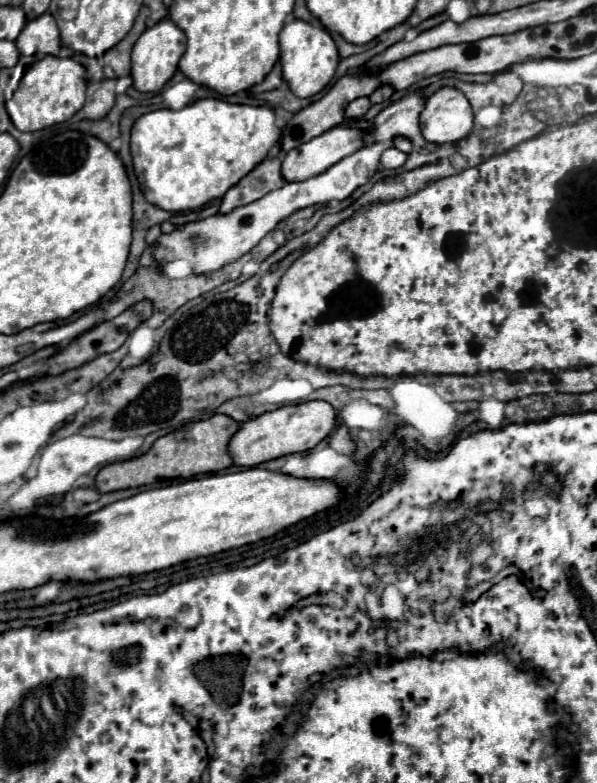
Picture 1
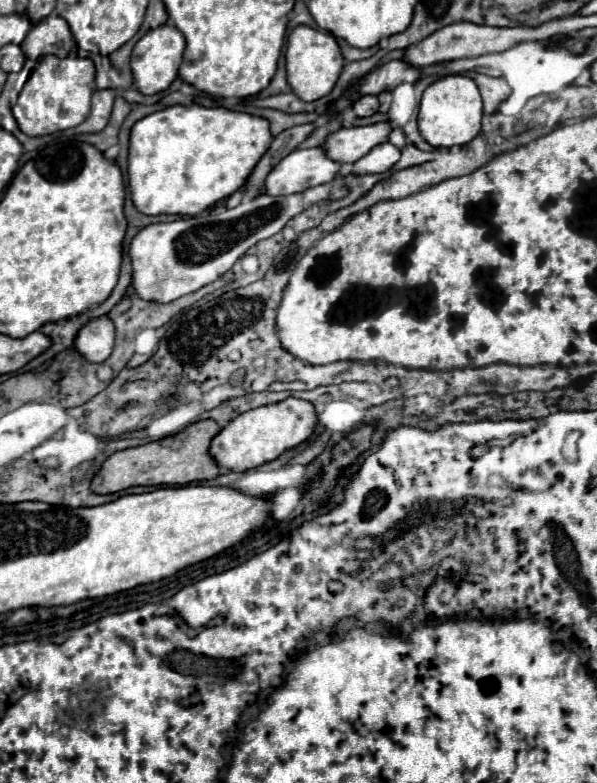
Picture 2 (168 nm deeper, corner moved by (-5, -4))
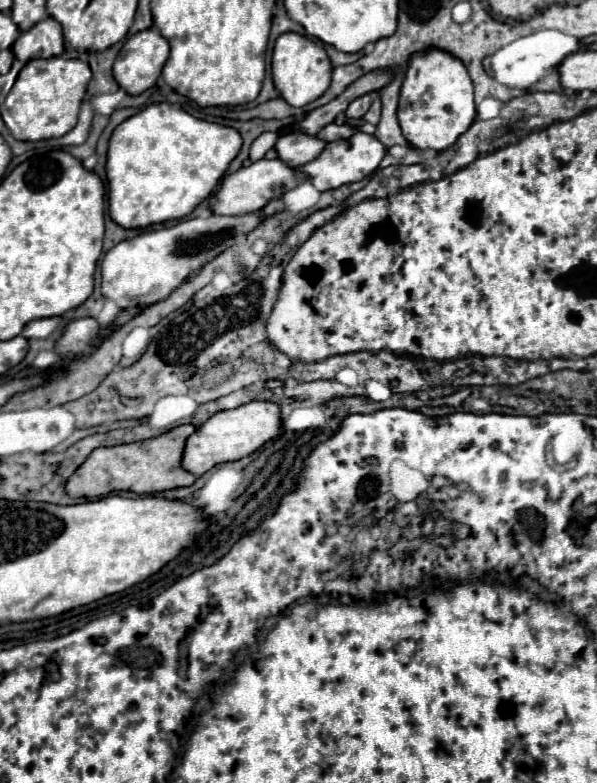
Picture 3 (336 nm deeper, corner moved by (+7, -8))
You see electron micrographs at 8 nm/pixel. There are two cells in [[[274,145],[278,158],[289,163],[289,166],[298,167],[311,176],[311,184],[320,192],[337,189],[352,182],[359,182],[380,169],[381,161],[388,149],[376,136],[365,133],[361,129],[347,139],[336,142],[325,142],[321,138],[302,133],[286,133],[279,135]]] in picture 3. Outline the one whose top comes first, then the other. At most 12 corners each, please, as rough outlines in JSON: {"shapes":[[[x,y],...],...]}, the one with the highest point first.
{"shapes":[[[359,129],[299,169],[323,192],[380,169],[387,152]],[[283,132],[278,158],[298,168],[328,146],[317,135]]]}

